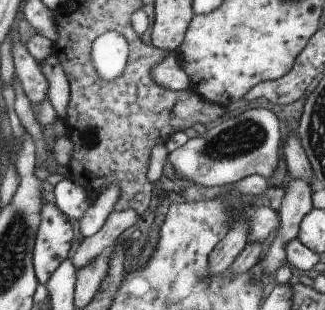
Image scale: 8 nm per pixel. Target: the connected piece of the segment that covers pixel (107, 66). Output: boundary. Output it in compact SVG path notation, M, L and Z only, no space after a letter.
M107 30L95 38L91 47L91 59L101 79L109 82L116 80L128 62L129 48L125 36L118 31Z

